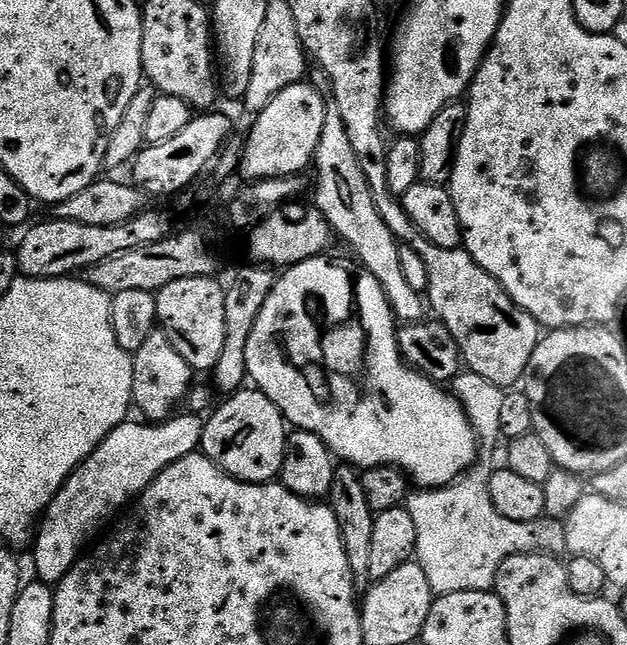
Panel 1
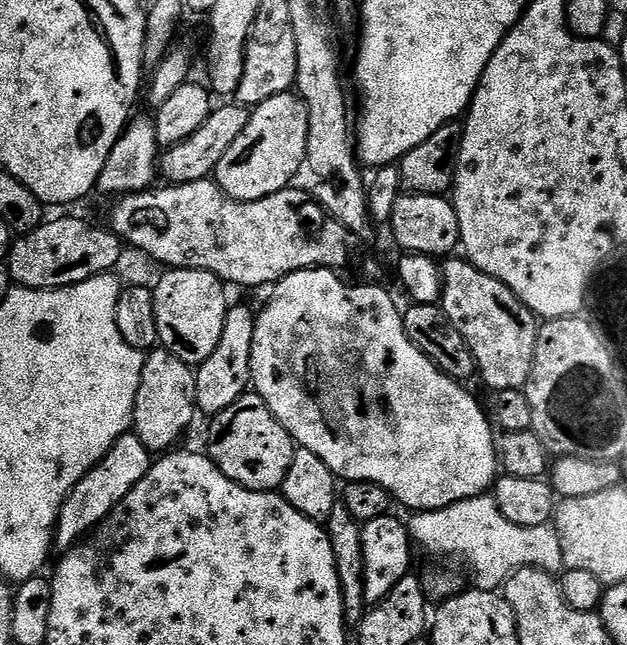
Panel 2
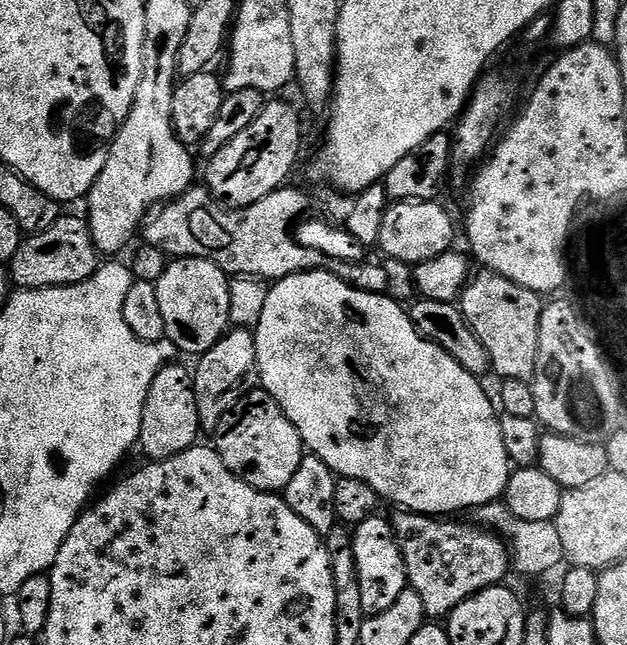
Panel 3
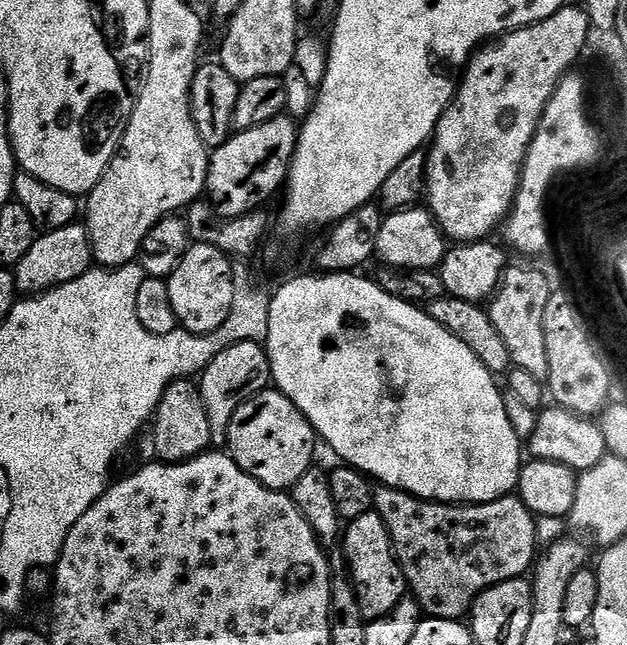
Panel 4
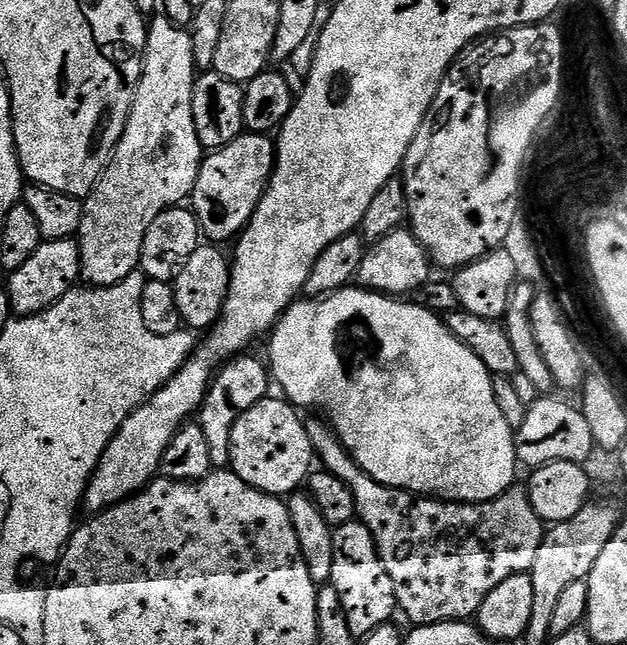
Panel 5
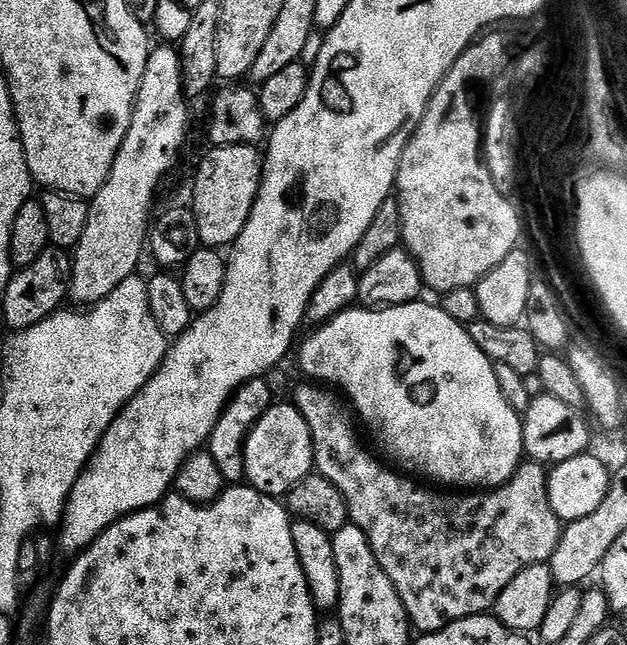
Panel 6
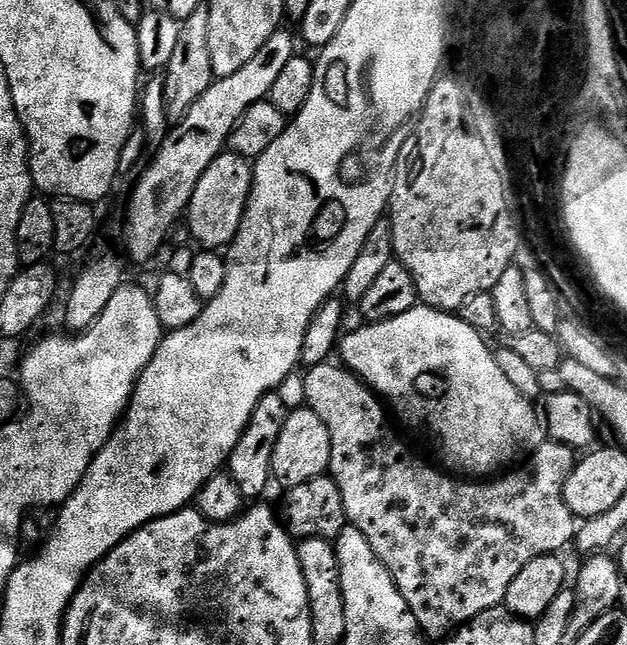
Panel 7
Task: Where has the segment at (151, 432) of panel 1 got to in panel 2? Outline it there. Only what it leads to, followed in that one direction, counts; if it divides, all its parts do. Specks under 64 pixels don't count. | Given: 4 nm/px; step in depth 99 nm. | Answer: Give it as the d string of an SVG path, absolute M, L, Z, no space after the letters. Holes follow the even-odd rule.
M135 434L123 436L102 458L102 462L98 462L98 466L91 468L86 478L82 478L82 482L74 486L74 490L66 498L56 523L55 547L67 550L81 543L97 524L111 514L114 506L118 506L118 502L122 502L122 498L130 494L132 487L142 482L144 475L152 469L153 463L153 453L149 452L146 446L142 446Z

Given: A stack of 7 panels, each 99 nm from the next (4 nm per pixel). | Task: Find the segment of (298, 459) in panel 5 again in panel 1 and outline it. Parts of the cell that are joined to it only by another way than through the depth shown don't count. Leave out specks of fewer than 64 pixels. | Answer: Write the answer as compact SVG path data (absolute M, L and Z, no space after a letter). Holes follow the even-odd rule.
M252 386L231 393L225 400L228 401L204 420L204 433L200 435L203 455L236 480L247 484L273 483L282 470L290 435L284 416L266 394Z

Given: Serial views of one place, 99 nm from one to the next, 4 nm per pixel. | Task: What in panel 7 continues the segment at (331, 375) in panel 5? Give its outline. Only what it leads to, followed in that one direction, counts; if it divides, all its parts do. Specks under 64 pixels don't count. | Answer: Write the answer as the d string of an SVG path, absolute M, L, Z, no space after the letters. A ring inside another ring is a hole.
M417 306L406 314L363 326L365 328L343 333L338 345L339 359L377 396L389 405L397 404L404 408L406 419L425 424L434 435L440 436L440 452L449 469L457 468L452 470L472 478L488 478L499 473L496 472L499 468L507 469L507 464L519 452L535 453L545 443L546 429L541 413L532 409L533 401L510 386L502 370L498 370L495 351L491 347L488 349L482 332L468 325L459 315Z

